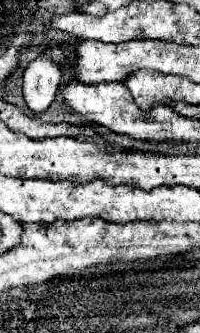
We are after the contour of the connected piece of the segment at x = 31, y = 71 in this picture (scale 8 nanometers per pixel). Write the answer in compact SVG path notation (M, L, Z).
M52 47L44 57L38 57L38 59L34 59L28 67L26 67L26 71L24 71L24 101L26 101L26 105L28 105L28 109L32 111L32 113L42 113L42 111L46 111L48 107L50 107L50 103L54 101L54 97L56 97L56 91L58 91L58 87L60 87L60 77L62 77L62 67L60 67L60 63L64 63L64 53L62 53L62 49L60 47Z

